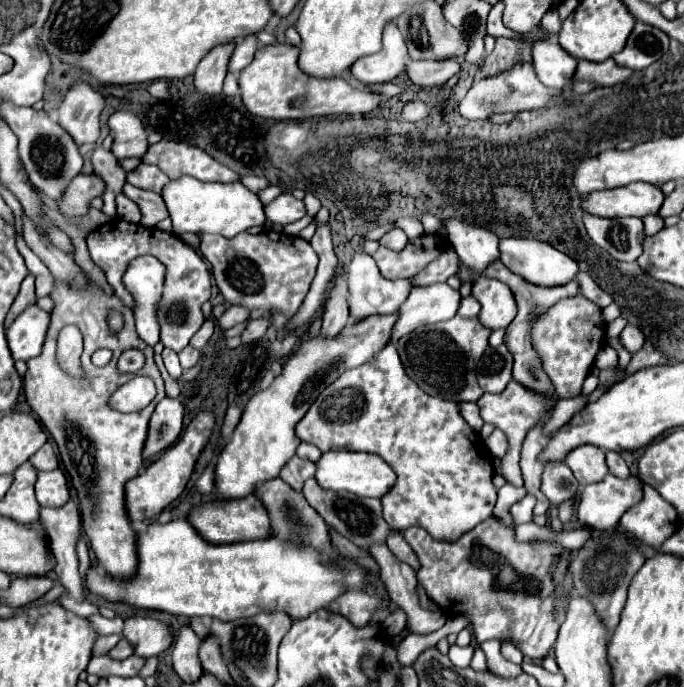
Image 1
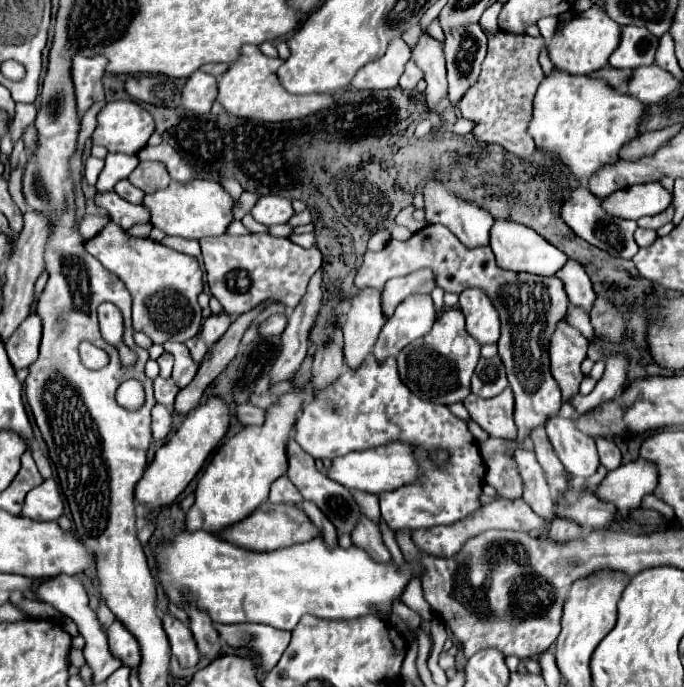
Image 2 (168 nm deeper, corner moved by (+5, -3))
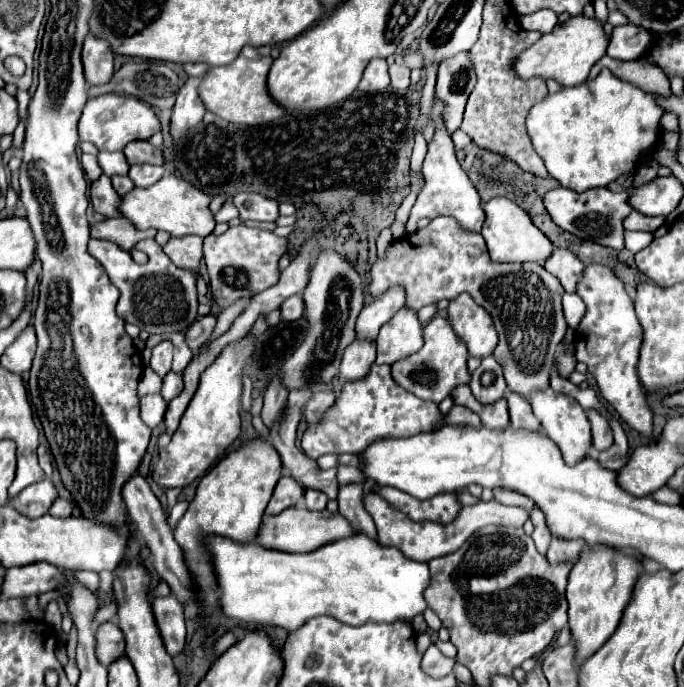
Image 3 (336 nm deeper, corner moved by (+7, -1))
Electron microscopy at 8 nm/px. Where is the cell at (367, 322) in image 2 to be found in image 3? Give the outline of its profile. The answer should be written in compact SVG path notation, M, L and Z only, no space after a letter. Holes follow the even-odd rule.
M354 341L342 357L340 381L360 381L376 361L376 345L372 341Z

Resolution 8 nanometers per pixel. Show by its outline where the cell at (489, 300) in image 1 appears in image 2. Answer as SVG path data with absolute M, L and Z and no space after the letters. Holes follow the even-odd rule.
M470 287L460 293L460 309L466 315L466 331L480 343L496 343L500 337L500 319L494 311L490 297L478 289Z

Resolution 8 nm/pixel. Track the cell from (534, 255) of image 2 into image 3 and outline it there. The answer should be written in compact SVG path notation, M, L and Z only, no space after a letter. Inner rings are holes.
M492 197L484 203L484 213L486 213L486 221L482 225L482 237L486 239L492 261L496 263L516 263L516 261L518 263L524 263L524 261L544 263L554 251L552 241L548 241L548 237L540 229L536 229L528 213L520 209L512 199Z

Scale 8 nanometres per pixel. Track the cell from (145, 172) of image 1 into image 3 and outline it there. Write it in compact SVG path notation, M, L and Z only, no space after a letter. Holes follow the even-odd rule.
M132 165L130 167L130 179L134 181L136 187L150 187L156 181L160 181L164 177L166 169L164 167L156 167L156 165Z

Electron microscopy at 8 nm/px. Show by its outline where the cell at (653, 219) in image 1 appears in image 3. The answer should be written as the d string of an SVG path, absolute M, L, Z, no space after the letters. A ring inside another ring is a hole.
M626 231L624 233L624 247L630 249L632 253L638 253L640 249L644 249L646 245L650 245L652 241L652 233L648 231Z

